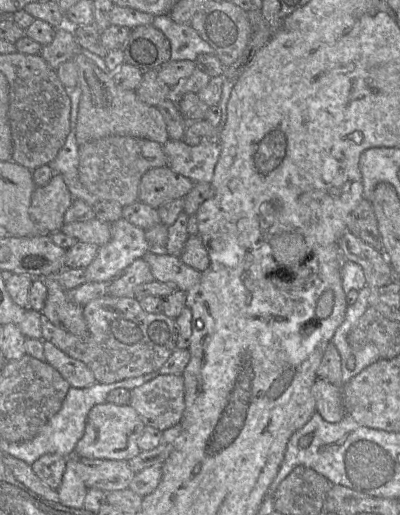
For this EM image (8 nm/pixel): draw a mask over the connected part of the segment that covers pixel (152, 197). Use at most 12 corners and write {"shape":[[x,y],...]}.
{"shape":[[168,166],[141,178],[138,201],[157,209],[193,185]]}

